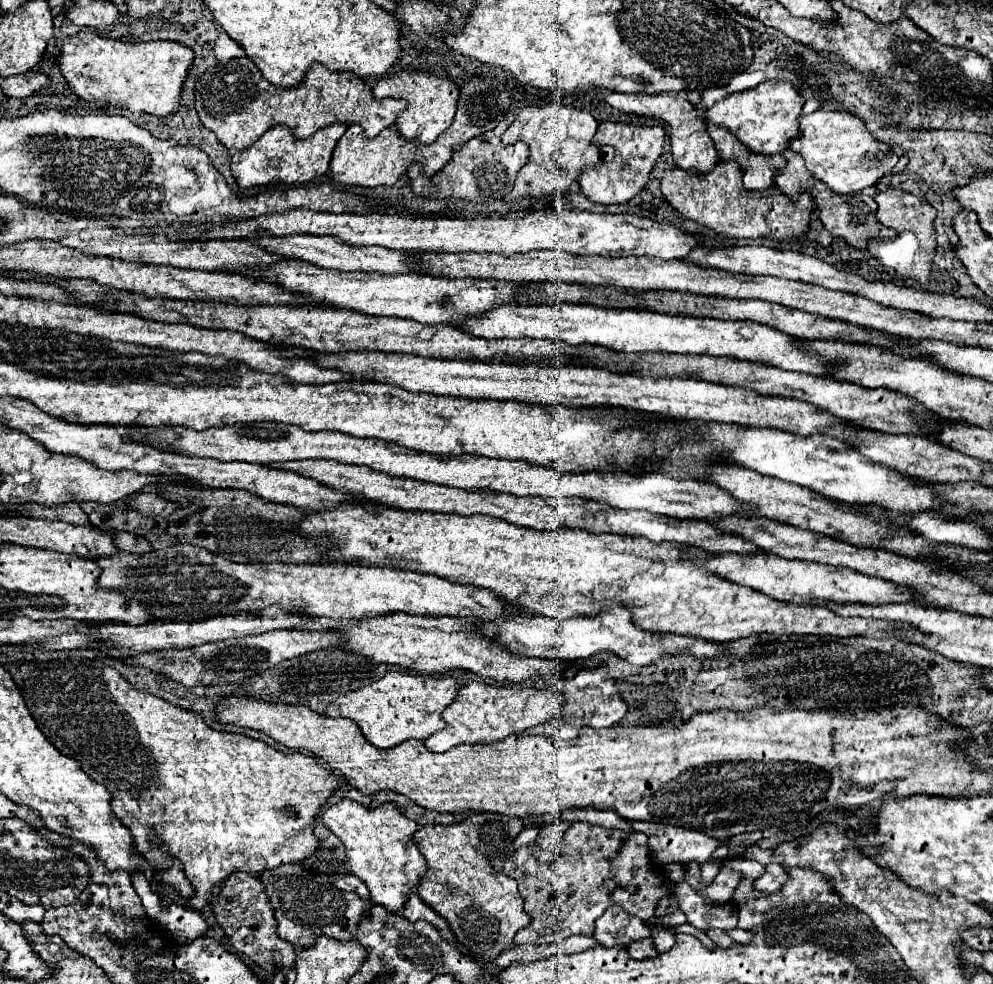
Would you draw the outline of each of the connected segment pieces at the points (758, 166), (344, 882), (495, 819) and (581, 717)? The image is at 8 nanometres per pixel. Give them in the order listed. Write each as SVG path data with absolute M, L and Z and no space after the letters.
M751 153L741 161L745 175L743 175L743 183L747 191L765 191L769 187L773 187L773 173L775 167L779 167L779 155L759 155L759 153Z
M329 875L329 879L339 887L339 889L343 889L343 891L353 891L353 893L357 893L359 897L363 897L363 899L369 899L369 891L367 891L367 887L363 885L363 881L359 881L355 875Z
M475 813L475 825L469 821L453 825L427 825L415 833L417 847L427 861L427 875L423 877L417 895L443 919L447 919L455 939L463 949L479 963L493 963L501 951L515 947L515 933L531 923L531 917L523 911L523 899L517 891L517 883L503 873L503 863L511 855L513 839L521 829L529 825L527 819L511 819L497 813Z
M595 667L595 669L583 669L575 675L575 679L571 679L565 685L565 705L561 709L559 715L551 717L549 721L527 729L525 733L529 735L549 735L555 739L575 739L579 737L579 729L583 727L593 727L593 729L601 729L601 727L613 727L617 725L625 713L627 713L627 705L621 699L621 695L617 693L615 681L607 679L607 667Z

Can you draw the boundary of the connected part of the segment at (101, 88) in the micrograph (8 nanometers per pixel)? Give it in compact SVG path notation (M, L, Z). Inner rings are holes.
M81 31L65 37L57 59L59 71L69 89L81 99L93 103L111 103L119 109L151 113L157 117L171 115L179 107L181 85L193 63L193 51L173 41L131 43L99 37L93 31Z

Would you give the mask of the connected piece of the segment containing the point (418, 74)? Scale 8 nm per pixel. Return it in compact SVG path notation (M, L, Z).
M401 69L393 71L387 77L381 77L377 85L373 87L375 97L401 97L407 99L407 111L403 111L395 127L405 139L419 139L419 143L427 145L433 143L451 123L455 115L455 105L457 105L457 87L449 79L441 79L437 75L431 75L427 71L415 71L415 69Z

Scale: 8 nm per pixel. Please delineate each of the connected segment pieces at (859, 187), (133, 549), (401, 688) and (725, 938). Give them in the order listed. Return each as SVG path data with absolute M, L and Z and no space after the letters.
M815 111L811 115L801 115L801 135L791 141L789 149L803 155L807 169L819 181L829 185L835 193L857 193L879 183L887 175L899 157L893 153L893 147L877 141L869 131L863 119L847 111Z
M113 531L113 537L115 537L115 547L119 551L129 551L129 553L139 553L139 555L145 555L151 551L151 545L143 537L137 537L133 533Z
M389 671L383 679L365 685L359 691L351 691L343 697L337 697L327 709L327 717L347 717L355 721L365 735L365 739L379 747L389 749L407 739L427 739L435 731L443 729L441 713L447 705L453 703L457 695L457 681L453 677L423 677Z
M707 929L705 935L717 945L717 947L729 947L733 943L733 939L727 935L727 931L723 929Z

